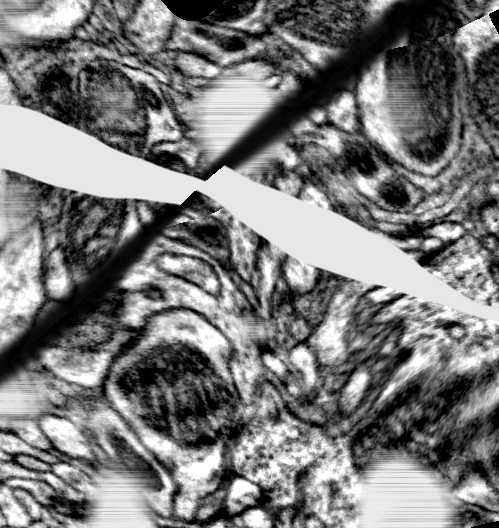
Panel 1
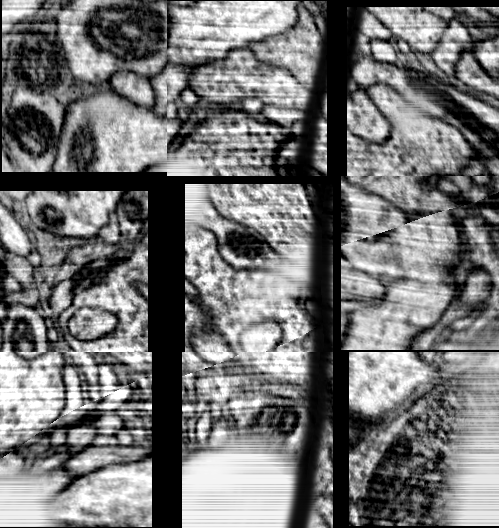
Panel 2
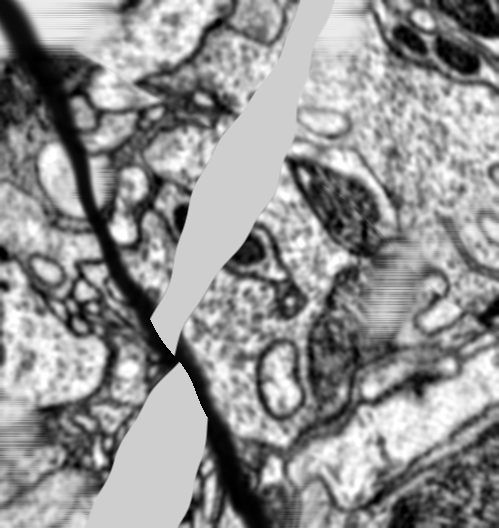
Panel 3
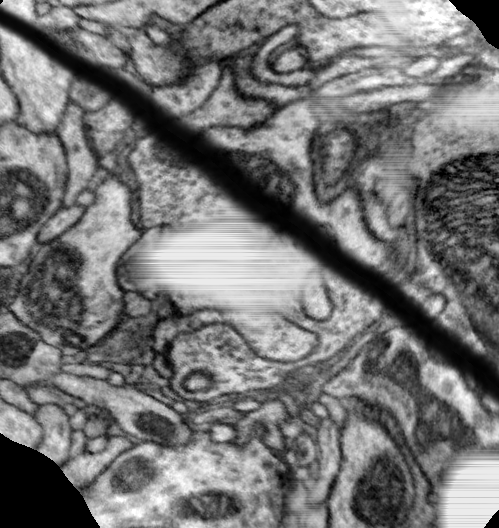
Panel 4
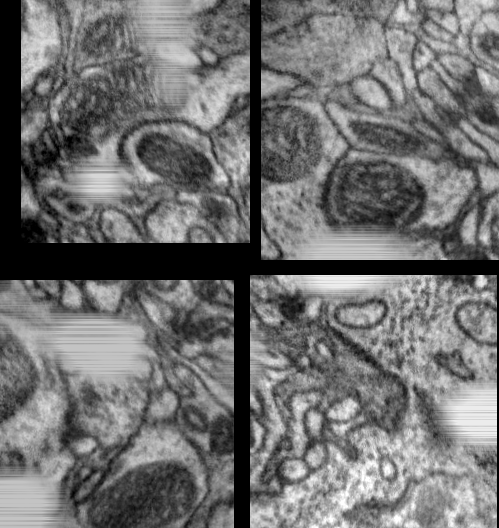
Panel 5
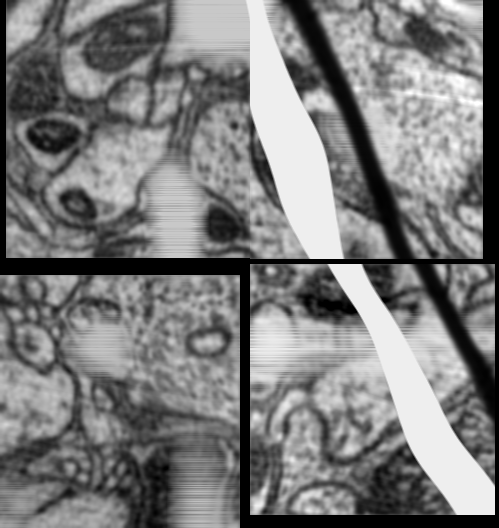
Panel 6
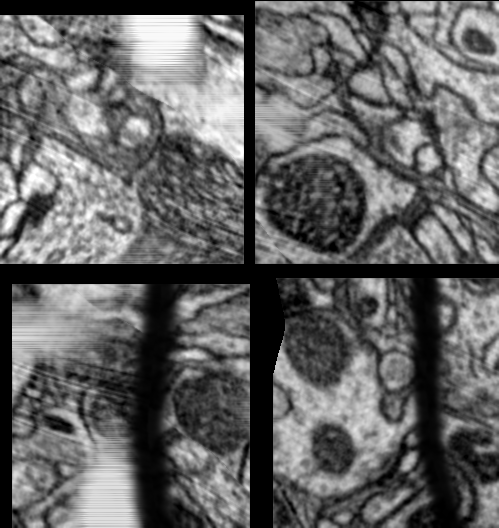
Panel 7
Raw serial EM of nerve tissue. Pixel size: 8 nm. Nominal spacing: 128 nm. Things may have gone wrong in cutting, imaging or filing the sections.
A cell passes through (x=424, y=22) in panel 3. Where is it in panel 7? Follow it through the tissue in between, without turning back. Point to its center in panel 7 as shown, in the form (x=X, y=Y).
(x=367, y=81)

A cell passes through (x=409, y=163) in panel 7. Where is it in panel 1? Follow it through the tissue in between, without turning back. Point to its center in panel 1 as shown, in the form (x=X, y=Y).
(x=154, y=480)

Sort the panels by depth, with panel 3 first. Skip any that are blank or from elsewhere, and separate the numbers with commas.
3, 6, 2, 4, 7, 1, 5

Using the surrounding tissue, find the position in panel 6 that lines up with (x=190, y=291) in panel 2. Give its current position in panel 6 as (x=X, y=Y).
(x=142, y=299)

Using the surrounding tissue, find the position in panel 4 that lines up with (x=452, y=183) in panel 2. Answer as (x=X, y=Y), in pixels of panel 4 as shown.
(x=291, y=45)

